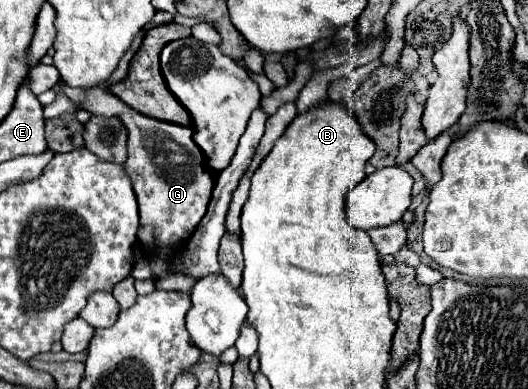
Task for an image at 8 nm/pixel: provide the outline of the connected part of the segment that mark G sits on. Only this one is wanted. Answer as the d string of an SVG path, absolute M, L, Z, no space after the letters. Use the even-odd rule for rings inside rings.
M59 84L59 88L73 102L79 102L83 110L99 116L119 116L123 120L125 128L129 130L129 156L125 168L129 178L133 180L133 190L139 202L141 216L137 240L145 248L155 248L159 260L175 266L177 254L183 250L183 244L191 238L207 212L211 192L217 180L217 174L207 168L207 158L203 156L201 148L197 148L197 144L193 142L193 130L179 124L151 120L99 86L91 90L79 90L69 88L67 84Z

